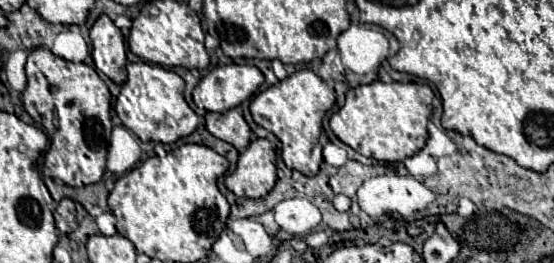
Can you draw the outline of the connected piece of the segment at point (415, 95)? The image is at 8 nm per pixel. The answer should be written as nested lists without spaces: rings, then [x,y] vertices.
[[[375,81],[347,91],[345,105],[333,113],[331,131],[351,149],[377,161],[397,163],[425,147],[427,121],[431,115],[433,91],[419,83],[383,83]]]

